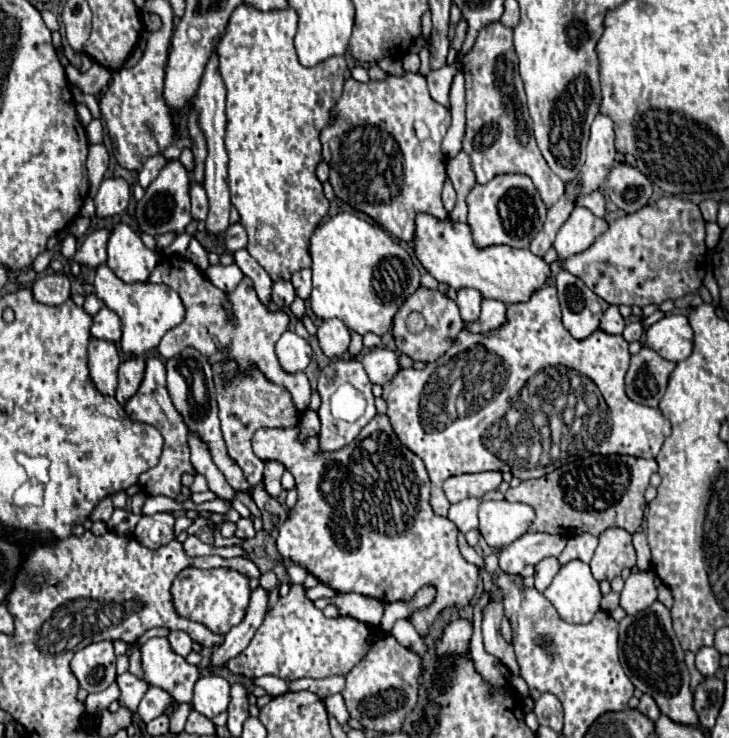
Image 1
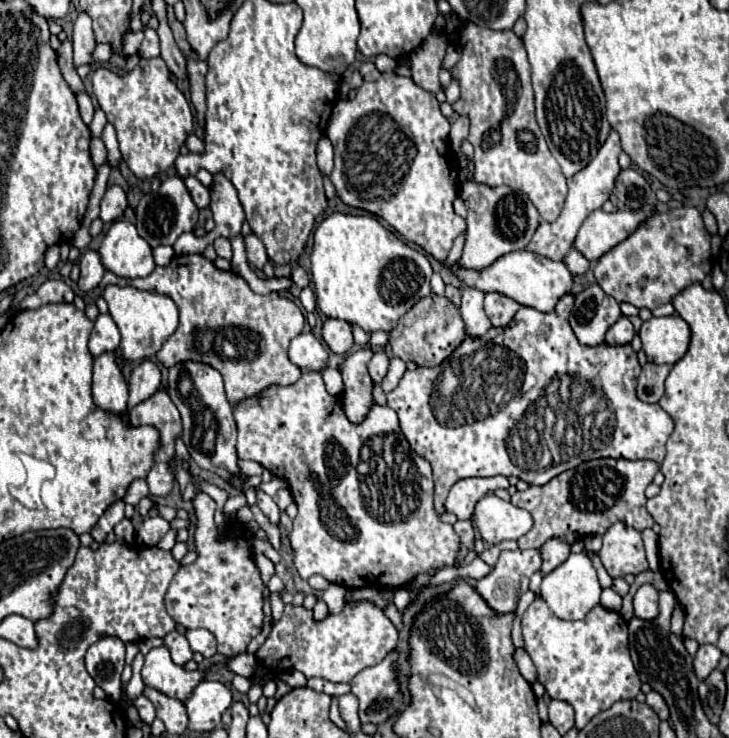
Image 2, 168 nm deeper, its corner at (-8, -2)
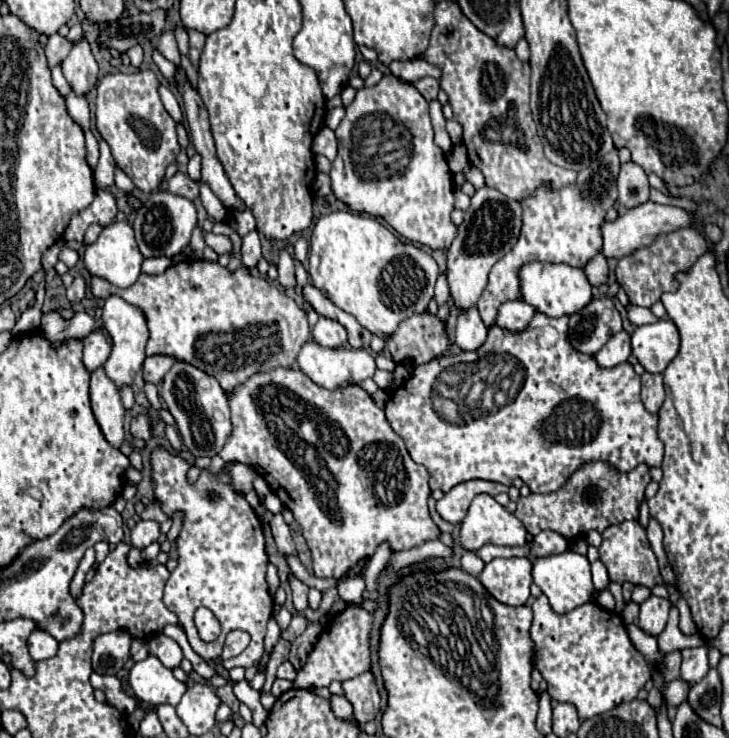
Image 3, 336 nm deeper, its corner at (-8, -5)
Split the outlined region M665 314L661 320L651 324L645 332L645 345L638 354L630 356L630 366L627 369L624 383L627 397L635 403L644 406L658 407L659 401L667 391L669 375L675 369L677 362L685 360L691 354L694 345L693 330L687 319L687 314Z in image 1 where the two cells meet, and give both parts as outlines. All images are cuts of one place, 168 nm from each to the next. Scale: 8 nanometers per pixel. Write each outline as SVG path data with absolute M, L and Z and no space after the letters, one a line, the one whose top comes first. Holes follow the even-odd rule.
M678 311L665 314L661 320L646 328L645 332L645 346L673 363L685 360L691 354L694 345L693 330L687 314L677 313Z
M645 345L640 350L630 356L630 366L624 377L627 397L644 406L658 407L676 363L661 358Z

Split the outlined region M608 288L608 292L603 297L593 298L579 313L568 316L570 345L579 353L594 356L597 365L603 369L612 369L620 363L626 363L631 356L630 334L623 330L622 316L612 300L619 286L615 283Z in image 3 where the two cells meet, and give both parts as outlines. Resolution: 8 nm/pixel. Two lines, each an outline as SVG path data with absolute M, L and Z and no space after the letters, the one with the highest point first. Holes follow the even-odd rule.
M615 283L608 288L603 297L593 298L579 313L568 316L570 345L586 356L595 356L609 338L623 330L622 316L612 300L619 286Z
M622 330L609 338L604 348L600 349L594 358L599 367L612 369L620 363L628 362L629 356L631 356L630 334Z

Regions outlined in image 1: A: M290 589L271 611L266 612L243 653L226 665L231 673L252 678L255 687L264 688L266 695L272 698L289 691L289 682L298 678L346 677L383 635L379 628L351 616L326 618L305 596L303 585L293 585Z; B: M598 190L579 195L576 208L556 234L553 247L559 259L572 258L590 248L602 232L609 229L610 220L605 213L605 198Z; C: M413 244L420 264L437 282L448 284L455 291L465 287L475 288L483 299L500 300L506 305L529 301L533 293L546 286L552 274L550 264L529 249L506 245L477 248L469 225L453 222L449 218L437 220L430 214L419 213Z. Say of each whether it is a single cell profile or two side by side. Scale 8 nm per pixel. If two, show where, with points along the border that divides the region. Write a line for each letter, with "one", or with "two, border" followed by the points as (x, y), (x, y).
A: two, border (252, 679), (258, 675), (272, 674), (288, 682)
B: two, border (576, 206), (584, 206), (598, 217), (606, 217)
C: one

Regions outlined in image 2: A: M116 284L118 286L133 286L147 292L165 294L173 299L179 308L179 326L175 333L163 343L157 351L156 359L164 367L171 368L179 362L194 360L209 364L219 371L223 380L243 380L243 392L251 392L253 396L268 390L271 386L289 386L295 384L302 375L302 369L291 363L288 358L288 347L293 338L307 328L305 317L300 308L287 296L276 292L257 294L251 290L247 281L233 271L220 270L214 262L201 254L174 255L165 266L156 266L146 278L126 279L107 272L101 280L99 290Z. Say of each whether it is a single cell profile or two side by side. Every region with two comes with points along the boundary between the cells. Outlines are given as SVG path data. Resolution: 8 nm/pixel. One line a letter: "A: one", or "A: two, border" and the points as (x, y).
A: one

